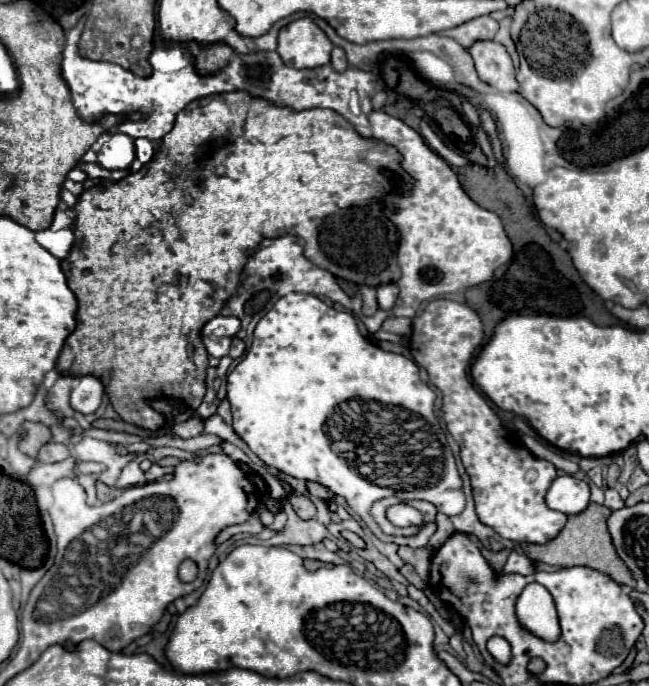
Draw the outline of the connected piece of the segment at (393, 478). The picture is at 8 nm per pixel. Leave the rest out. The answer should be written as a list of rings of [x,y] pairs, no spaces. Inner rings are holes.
[[[286,294],[282,296],[274,308],[258,322],[256,330],[254,330],[254,342],[250,346],[250,350],[246,352],[246,358],[242,362],[238,362],[238,366],[228,374],[228,402],[230,402],[230,410],[232,410],[232,428],[234,432],[248,444],[248,448],[270,468],[276,468],[282,474],[294,476],[298,480],[310,480],[310,482],[318,482],[324,484],[326,488],[330,488],[336,496],[342,496],[348,506],[352,508],[352,512],[356,512],[366,524],[368,528],[374,532],[376,538],[380,538],[382,542],[394,542],[394,544],[406,544],[412,548],[422,548],[428,544],[430,536],[388,536],[380,530],[380,526],[374,522],[370,508],[376,500],[382,500],[386,496],[396,496],[402,502],[408,500],[426,500],[430,504],[434,504],[440,512],[444,512],[446,516],[456,516],[464,510],[464,492],[462,492],[462,480],[458,476],[456,470],[456,462],[452,456],[452,450],[446,442],[446,436],[438,424],[438,418],[434,414],[434,390],[424,384],[418,376],[418,366],[402,356],[402,354],[394,354],[394,352],[384,352],[378,346],[370,344],[358,330],[356,320],[350,312],[338,312],[332,306],[328,306],[326,302],[322,302],[316,296],[310,294]]]

